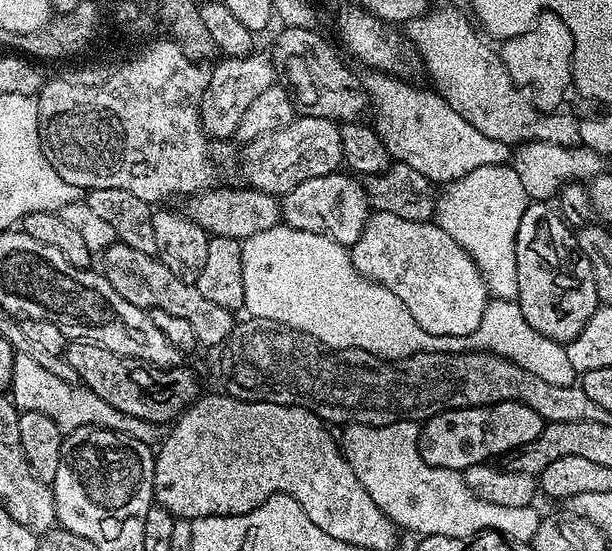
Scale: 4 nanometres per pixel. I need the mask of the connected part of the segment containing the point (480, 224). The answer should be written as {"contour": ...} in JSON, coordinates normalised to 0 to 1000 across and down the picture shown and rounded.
{"contour":[[[832,298],[778,303],[778,310],[765,310],[752,325],[734,330],[729,343],[712,358],[712,405],[778,477],[778,485],[794,508],[796,526],[807,532],[820,546],[802,544],[794,555],[794,575],[784,579],[784,593],[763,612],[734,612],[732,608],[706,608],[693,604],[686,586],[673,579],[673,564],[634,528],[634,521],[616,517],[585,494],[572,466],[572,452],[549,441],[529,426],[516,426],[510,419],[484,419],[484,412],[471,412],[456,405],[451,412],[438,412],[438,419],[425,419],[395,439],[395,468],[399,470],[399,561],[408,575],[425,579],[444,577],[451,586],[464,586],[484,601],[497,601],[520,617],[526,628],[539,630],[547,623],[569,623],[574,633],[593,633],[629,655],[645,655],[672,648],[681,641],[758,641],[788,635],[809,641],[850,666],[856,673],[869,673],[869,681],[882,681],[889,695],[908,695],[908,702],[936,699],[941,679],[933,653],[925,642],[925,628],[908,615],[895,615],[850,564],[845,541],[846,501],[843,499],[843,419],[850,419],[850,397],[856,397],[856,383],[868,361],[856,347],[850,323]]]}

